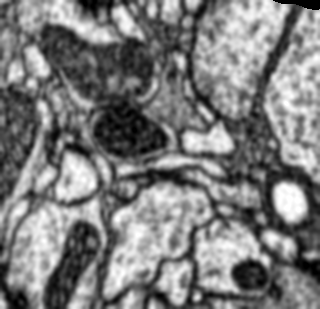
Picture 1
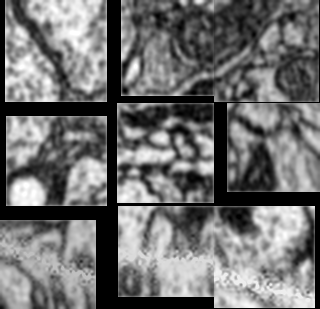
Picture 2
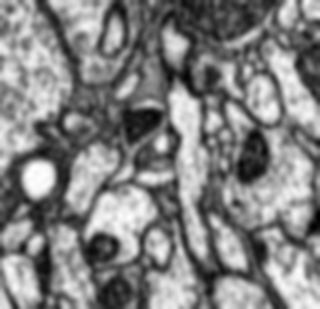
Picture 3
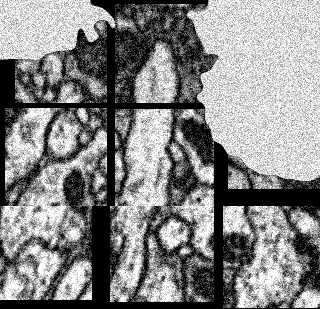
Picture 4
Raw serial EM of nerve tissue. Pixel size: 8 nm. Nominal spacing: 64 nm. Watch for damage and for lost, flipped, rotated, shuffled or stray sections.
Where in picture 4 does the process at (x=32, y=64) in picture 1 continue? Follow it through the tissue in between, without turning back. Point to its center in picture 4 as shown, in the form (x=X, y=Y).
(x=51, y=67)

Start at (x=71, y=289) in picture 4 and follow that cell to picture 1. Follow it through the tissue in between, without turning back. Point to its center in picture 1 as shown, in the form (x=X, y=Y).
(x=152, y=229)

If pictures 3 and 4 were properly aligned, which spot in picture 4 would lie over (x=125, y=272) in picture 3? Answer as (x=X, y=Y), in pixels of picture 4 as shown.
(x=205, y=268)

